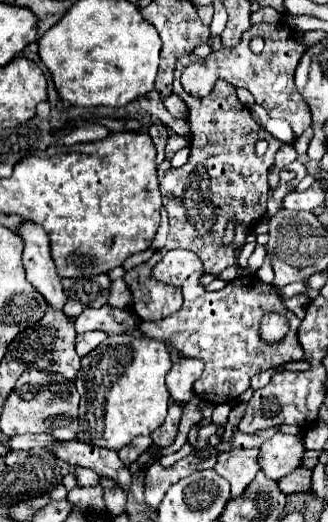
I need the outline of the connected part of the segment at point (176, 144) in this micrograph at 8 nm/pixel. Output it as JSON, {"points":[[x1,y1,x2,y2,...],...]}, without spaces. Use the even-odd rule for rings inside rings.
{"points":[[171,134,169,140,167,140,167,146,165,146,165,160,171,160,173,154,175,154,177,150,181,150,185,144,187,144,187,138,183,138,183,136,179,136,179,134]]}

